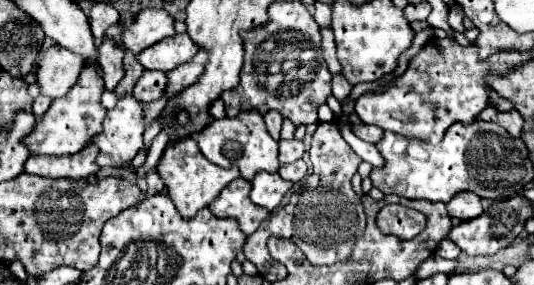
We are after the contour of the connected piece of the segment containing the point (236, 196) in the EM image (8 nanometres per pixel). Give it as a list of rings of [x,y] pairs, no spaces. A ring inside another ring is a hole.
[[[236,178],[230,186],[226,186],[216,202],[212,202],[208,208],[212,214],[220,218],[236,218],[238,226],[244,234],[256,232],[260,222],[268,216],[268,210],[256,206],[250,202],[248,192],[250,192],[250,182],[244,178]]]

